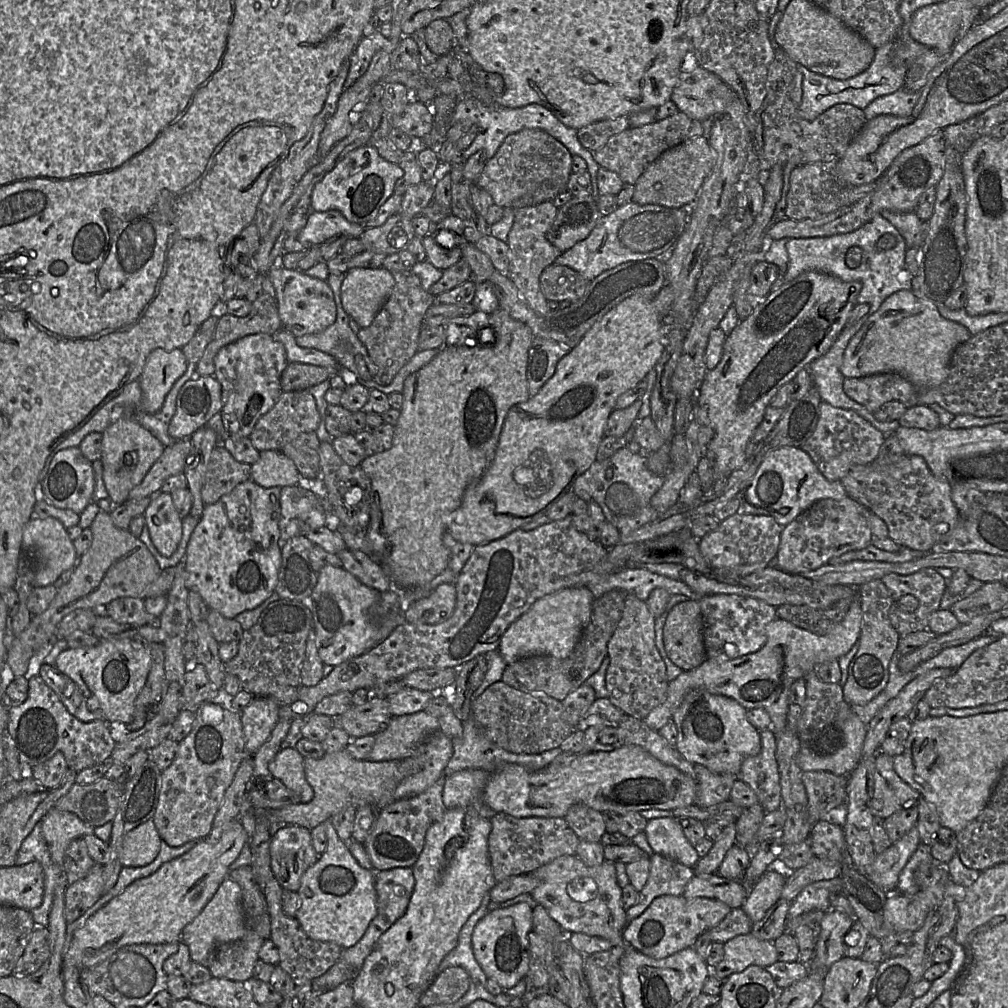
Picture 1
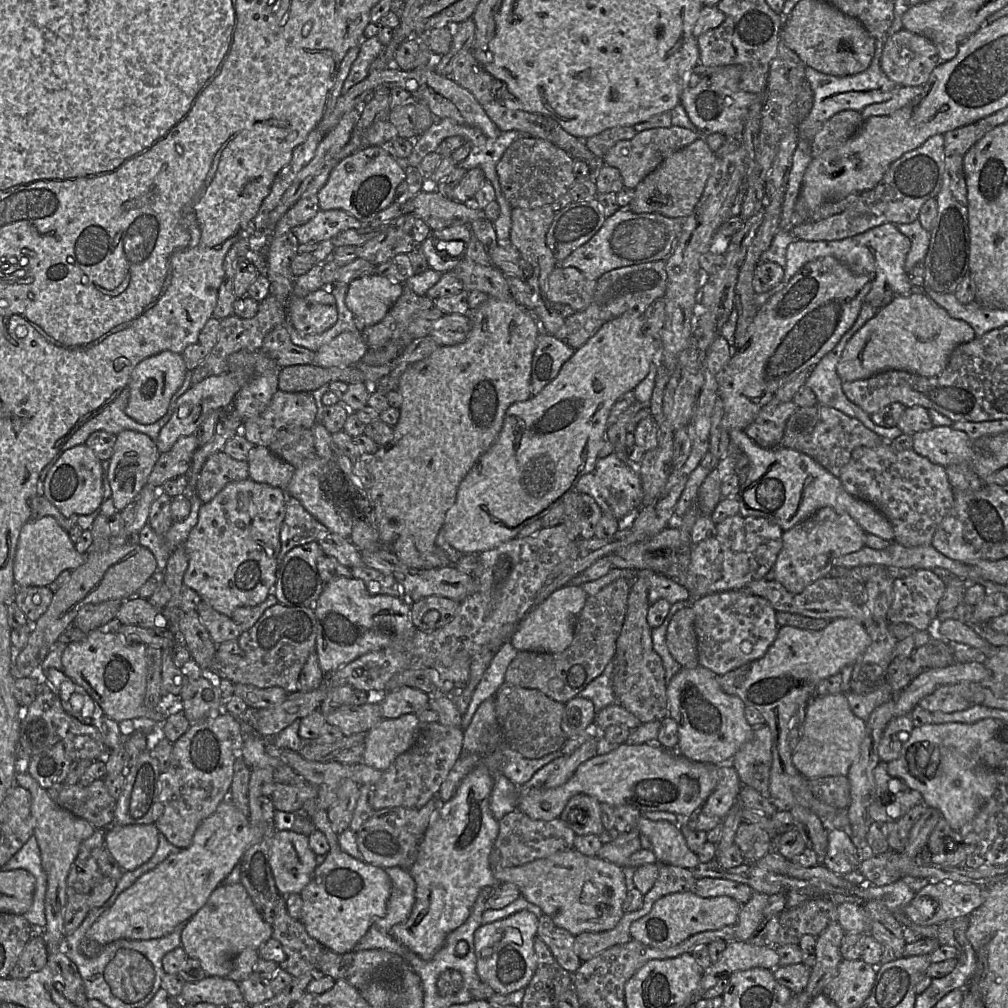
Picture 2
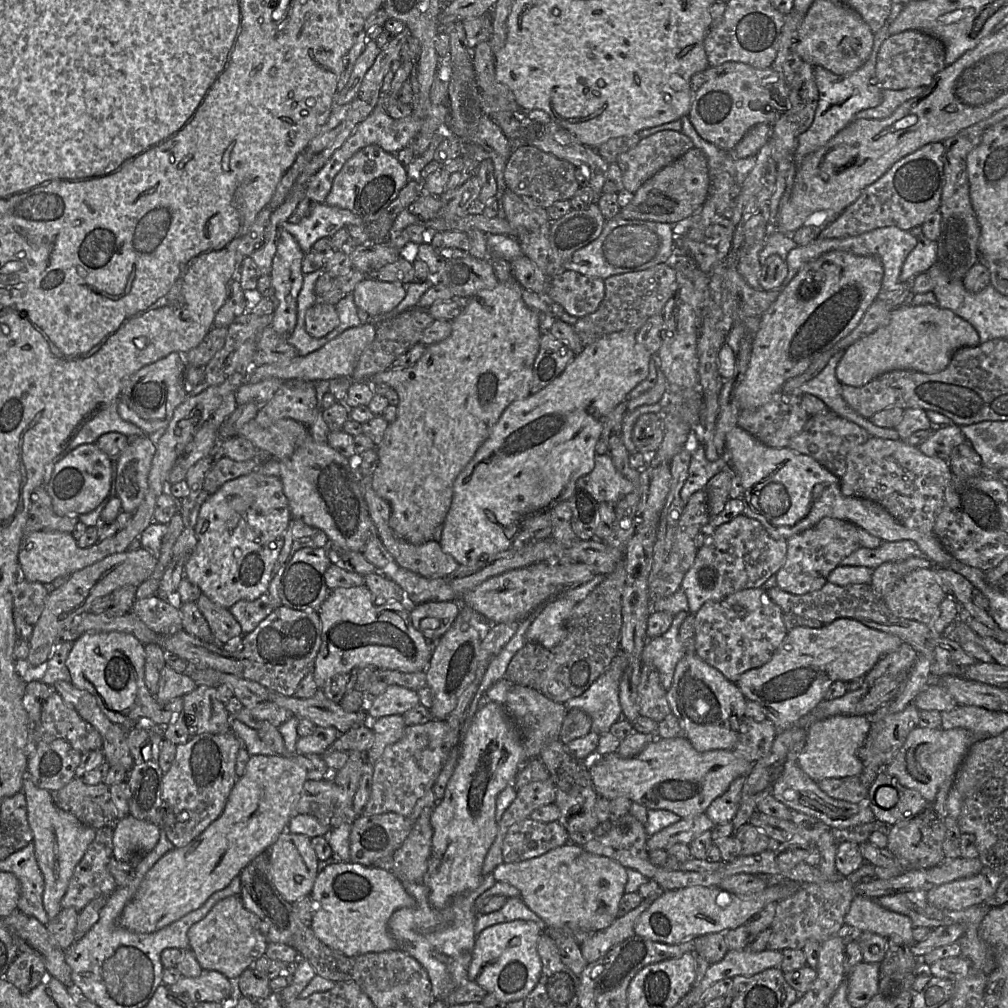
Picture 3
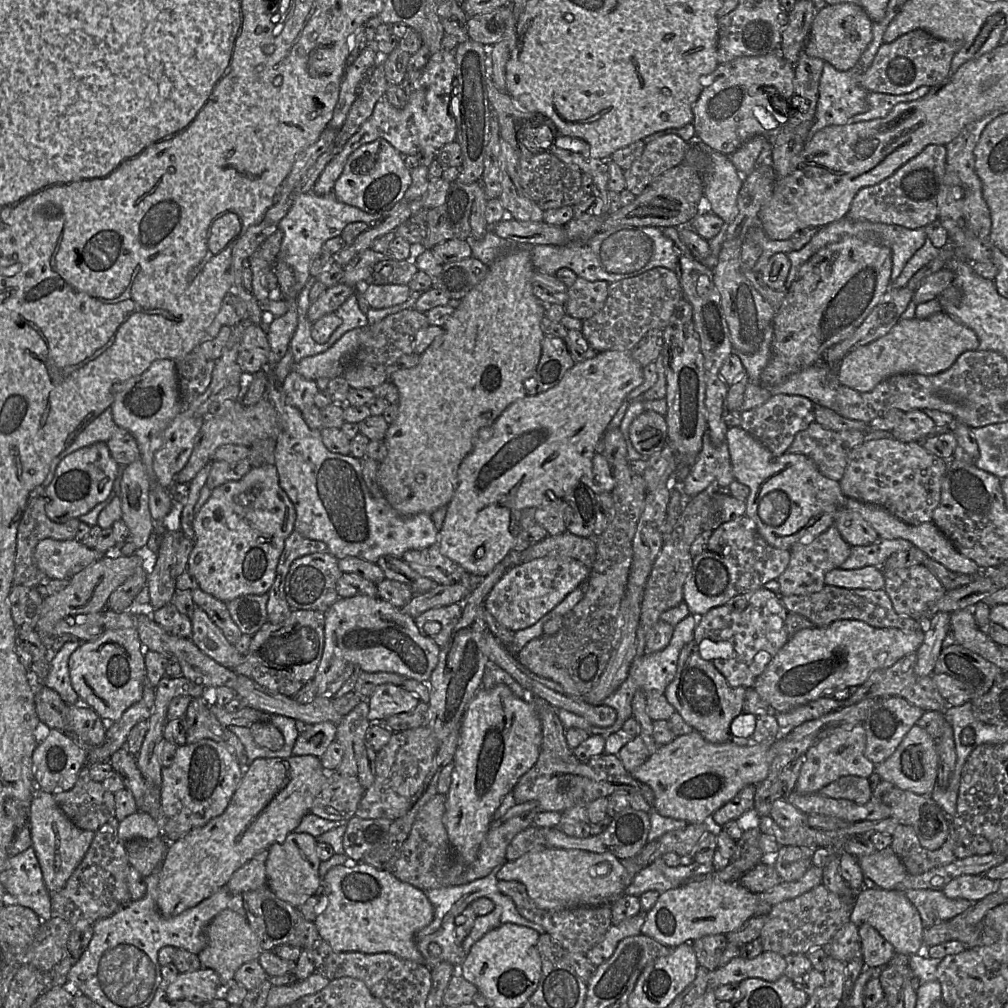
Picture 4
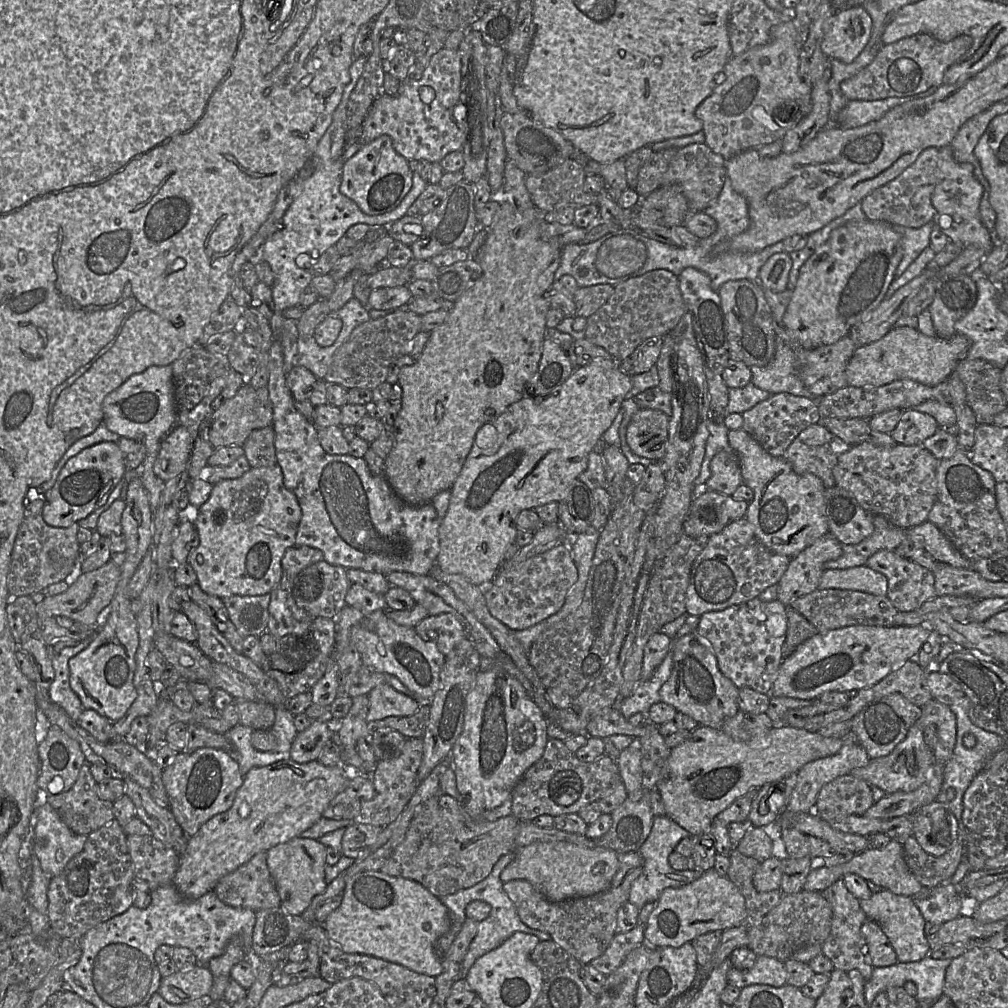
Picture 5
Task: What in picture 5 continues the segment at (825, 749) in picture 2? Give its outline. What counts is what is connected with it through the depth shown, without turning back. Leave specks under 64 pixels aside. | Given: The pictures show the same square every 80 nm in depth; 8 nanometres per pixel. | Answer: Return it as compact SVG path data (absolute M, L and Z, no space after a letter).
M854 738L838 753L805 764L798 772L798 781L786 809L796 813L814 813L818 795L826 784L850 774L855 768L866 766L869 761L869 755Z

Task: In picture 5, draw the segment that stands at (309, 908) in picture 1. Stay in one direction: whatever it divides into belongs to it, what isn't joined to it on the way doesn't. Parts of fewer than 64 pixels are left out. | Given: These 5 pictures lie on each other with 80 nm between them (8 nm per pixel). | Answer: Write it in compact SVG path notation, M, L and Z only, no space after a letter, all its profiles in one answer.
M380 871L358 873L346 882L341 905L323 923L329 940L347 954L363 954L396 963L419 974L437 977L443 971L442 959L434 950L435 942L451 925L447 907L420 883Z

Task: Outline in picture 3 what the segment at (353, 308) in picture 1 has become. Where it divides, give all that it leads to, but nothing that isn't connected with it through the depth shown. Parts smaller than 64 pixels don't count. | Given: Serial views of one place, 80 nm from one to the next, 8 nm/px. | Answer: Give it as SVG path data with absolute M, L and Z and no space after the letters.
M364 279L352 292L357 309L369 316L376 316L392 311L405 298L405 285Z

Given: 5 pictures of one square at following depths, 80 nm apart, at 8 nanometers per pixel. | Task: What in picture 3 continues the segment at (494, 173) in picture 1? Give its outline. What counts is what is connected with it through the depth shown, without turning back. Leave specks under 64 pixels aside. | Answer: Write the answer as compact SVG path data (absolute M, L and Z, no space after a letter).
M523 144L512 150L505 165L504 180L507 188L526 204L547 209L557 201L570 200L580 188L575 169L576 167L566 160L534 145Z

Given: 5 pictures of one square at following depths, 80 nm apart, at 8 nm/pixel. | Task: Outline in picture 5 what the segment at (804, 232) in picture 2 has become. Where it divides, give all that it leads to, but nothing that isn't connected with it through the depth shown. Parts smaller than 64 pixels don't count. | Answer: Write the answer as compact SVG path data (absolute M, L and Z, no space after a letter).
M937 147L925 149L897 178L863 198L861 207L866 220L910 228L919 228L933 221L936 210L932 204L932 194L937 183L939 149Z

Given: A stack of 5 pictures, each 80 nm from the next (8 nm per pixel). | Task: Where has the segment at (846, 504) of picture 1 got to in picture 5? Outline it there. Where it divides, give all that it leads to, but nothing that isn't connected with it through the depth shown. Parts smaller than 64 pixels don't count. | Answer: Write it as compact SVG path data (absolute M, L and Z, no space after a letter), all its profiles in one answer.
M831 533L791 558L787 571L779 581L778 599L785 606L819 588L824 564L842 555L842 543Z

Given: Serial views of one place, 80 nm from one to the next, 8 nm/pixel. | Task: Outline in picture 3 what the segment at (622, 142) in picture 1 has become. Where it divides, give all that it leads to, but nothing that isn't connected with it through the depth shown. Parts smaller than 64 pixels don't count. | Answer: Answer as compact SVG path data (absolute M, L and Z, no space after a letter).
M663 130L642 138L635 147L621 154L616 161L622 172L624 188L635 193L649 178L693 147L692 140L682 131Z

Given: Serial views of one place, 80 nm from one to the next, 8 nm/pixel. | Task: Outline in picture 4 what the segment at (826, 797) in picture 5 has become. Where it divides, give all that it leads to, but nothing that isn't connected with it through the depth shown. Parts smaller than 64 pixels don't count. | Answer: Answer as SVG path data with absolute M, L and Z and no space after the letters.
M860 776L840 777L823 787L820 793L830 798L846 799L861 805L870 802L873 795L870 780Z

